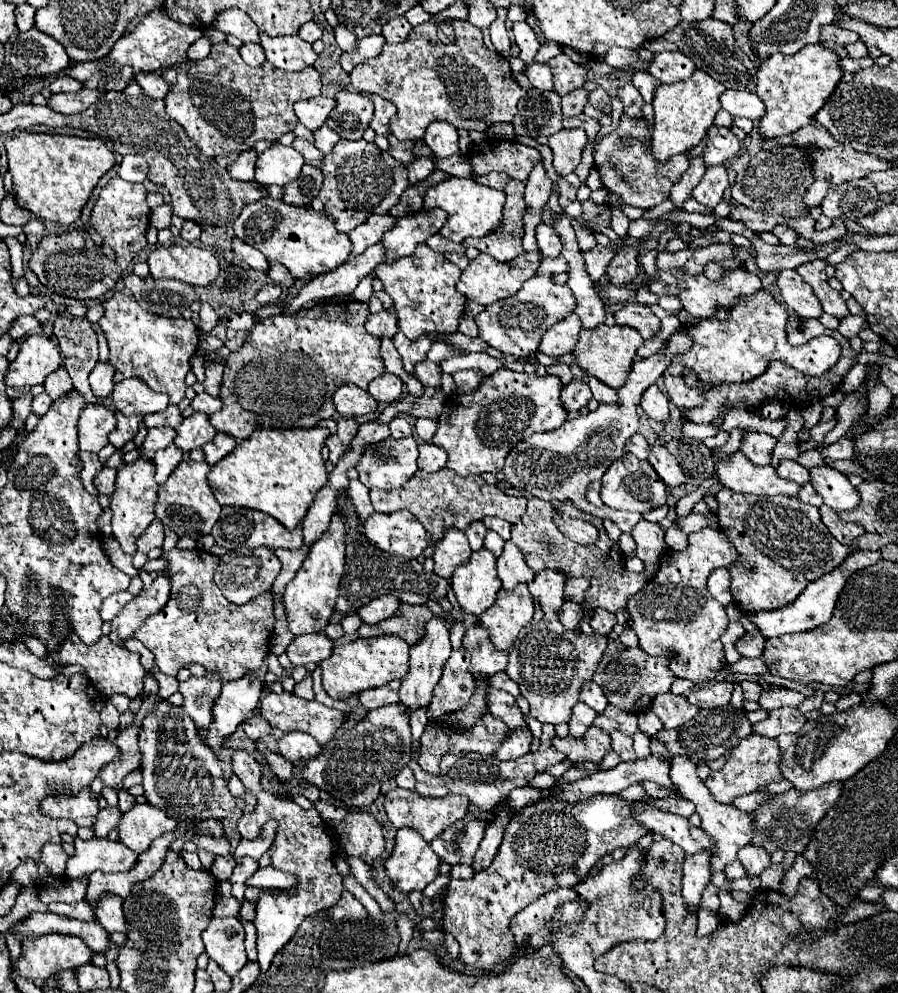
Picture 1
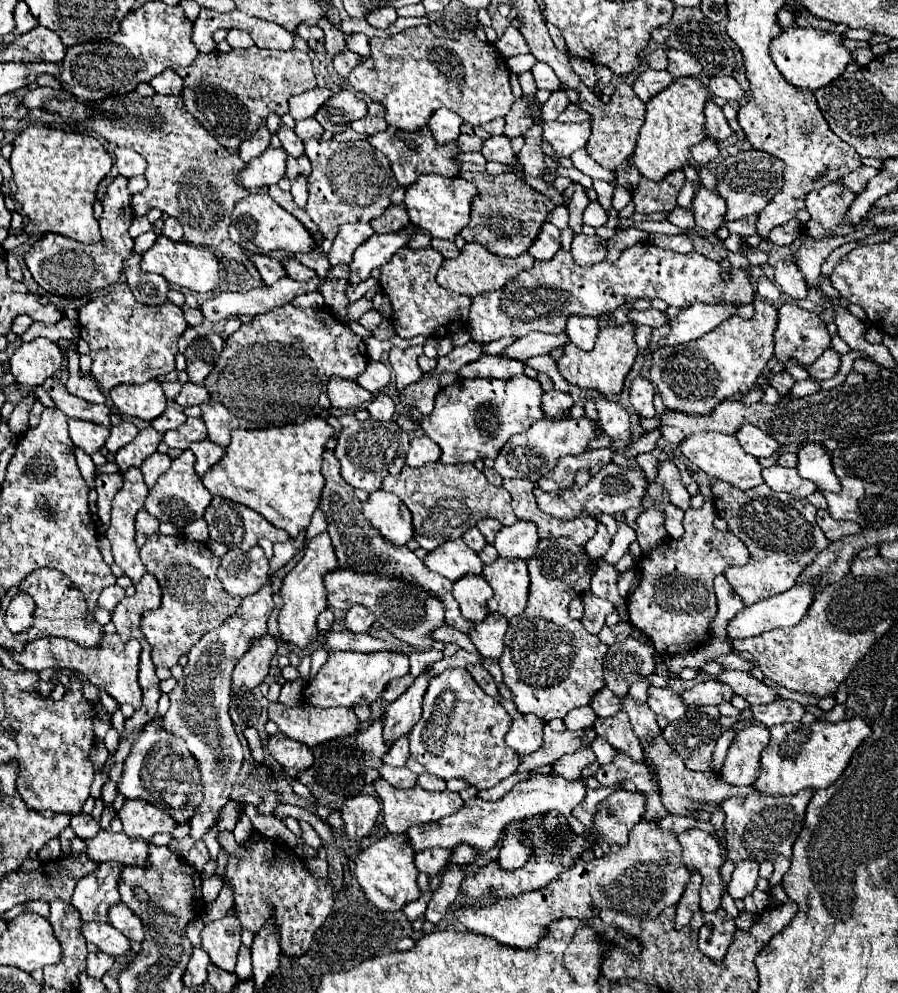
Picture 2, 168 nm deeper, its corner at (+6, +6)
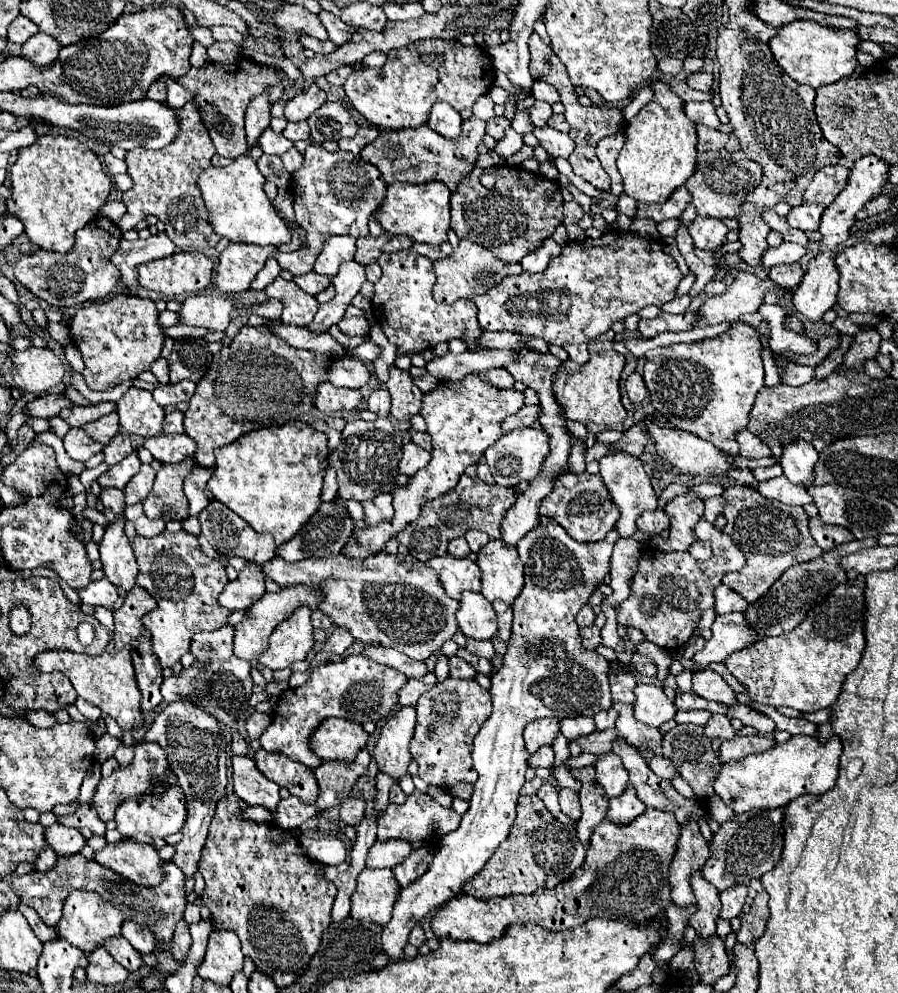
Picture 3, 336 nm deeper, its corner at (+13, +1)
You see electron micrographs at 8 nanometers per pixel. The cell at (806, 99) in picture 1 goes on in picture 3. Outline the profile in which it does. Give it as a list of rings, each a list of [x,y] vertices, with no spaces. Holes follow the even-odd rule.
[[[801,19],[791,21],[791,25],[779,27],[777,35],[769,41],[771,53],[775,61],[783,67],[783,71],[795,79],[797,83],[819,87],[829,85],[833,81],[839,81],[847,75],[851,75],[857,67],[857,49],[859,49],[861,37],[853,29],[833,29],[819,25],[817,21]]]

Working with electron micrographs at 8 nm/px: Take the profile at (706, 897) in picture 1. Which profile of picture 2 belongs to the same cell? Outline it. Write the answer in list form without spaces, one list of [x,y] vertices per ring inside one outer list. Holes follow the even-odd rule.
[[[718,908],[714,912],[704,912],[704,926],[698,930],[700,934],[698,948],[706,956],[722,960],[728,946],[732,944],[734,932],[736,932],[734,918],[726,910]]]

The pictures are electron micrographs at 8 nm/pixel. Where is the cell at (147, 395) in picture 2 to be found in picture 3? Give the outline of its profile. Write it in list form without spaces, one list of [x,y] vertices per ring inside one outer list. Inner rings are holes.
[[[131,387],[119,399],[117,413],[121,427],[129,435],[141,435],[141,437],[159,435],[165,419],[165,409],[155,403],[153,395],[137,387]]]

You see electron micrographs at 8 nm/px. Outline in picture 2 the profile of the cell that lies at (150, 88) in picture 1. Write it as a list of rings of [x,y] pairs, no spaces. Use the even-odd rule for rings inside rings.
[[[174,70],[160,72],[148,84],[156,90],[156,94],[180,94],[182,92],[182,78]]]

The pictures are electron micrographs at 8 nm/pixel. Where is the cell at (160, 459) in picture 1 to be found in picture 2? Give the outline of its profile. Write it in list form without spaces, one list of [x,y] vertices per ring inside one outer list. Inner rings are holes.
[[[154,452],[150,454],[144,464],[140,466],[140,470],[144,472],[144,480],[148,484],[148,488],[152,488],[158,480],[160,474],[164,474],[166,470],[170,468],[170,456],[168,454],[162,454],[162,452]]]

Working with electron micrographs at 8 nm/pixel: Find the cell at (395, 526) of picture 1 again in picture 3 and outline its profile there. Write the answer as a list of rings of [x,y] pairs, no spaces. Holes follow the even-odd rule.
[[[381,493],[379,497],[371,499],[371,501],[365,501],[363,503],[363,509],[365,509],[365,523],[367,525],[377,525],[381,521],[389,521],[393,517],[393,495],[391,493]]]

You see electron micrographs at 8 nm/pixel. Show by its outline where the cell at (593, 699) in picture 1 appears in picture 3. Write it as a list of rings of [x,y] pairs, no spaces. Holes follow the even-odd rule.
[[[609,709],[609,711],[597,713],[593,719],[595,719],[595,725],[597,725],[599,731],[613,729],[613,727],[615,727],[615,721],[617,721],[617,711],[615,711],[615,709]]]

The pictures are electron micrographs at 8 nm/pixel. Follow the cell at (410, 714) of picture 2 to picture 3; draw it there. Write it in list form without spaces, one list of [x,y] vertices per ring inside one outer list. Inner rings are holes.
[[[401,707],[381,729],[375,745],[375,761],[379,771],[387,773],[395,783],[407,775],[411,763],[409,743],[415,729],[415,707]]]

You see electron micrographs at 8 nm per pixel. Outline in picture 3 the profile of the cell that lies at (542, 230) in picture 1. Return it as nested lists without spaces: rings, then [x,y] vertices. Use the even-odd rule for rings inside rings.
[[[547,239],[547,243],[541,245],[535,253],[529,253],[527,257],[523,257],[521,267],[523,267],[525,271],[531,271],[531,273],[543,271],[543,269],[547,269],[549,261],[551,261],[553,257],[557,257],[559,253],[561,253],[561,245],[555,243],[553,239]]]

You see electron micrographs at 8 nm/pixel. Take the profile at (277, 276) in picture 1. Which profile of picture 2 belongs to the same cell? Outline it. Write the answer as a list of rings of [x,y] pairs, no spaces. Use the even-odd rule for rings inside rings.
[[[296,256],[286,258],[286,260],[282,262],[282,266],[284,266],[286,274],[288,274],[290,278],[294,278],[294,280],[310,280],[312,276],[316,276],[316,272],[310,270],[310,268],[306,268],[304,264],[300,264]]]

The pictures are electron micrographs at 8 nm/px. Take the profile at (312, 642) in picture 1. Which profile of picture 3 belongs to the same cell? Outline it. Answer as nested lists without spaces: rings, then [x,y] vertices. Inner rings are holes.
[[[379,645],[377,647],[365,647],[363,649],[363,655],[365,657],[371,657],[373,661],[379,661],[379,663],[389,665],[389,667],[405,673],[407,677],[421,679],[427,673],[427,665],[425,663],[413,661],[407,655],[403,655],[399,651],[393,651],[393,649],[387,649],[387,647],[379,647]]]

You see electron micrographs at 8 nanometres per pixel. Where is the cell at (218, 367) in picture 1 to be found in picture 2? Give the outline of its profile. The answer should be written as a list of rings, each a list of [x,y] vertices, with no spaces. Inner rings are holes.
[[[198,336],[184,352],[188,362],[188,376],[194,384],[204,384],[208,374],[212,372],[220,352],[222,352],[222,338],[220,336]]]

